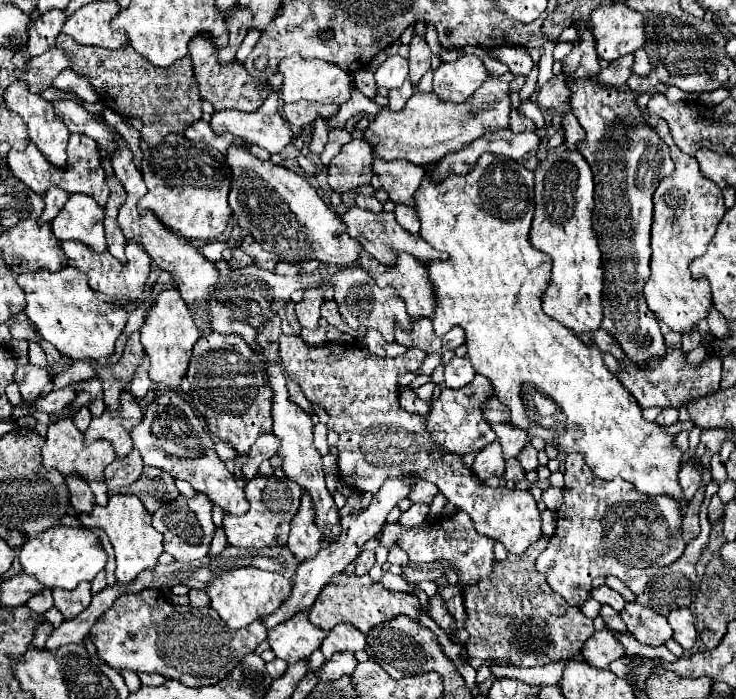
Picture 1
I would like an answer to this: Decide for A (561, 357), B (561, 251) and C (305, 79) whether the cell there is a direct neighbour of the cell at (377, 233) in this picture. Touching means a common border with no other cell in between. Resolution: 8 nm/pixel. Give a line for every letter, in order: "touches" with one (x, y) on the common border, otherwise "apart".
A: touches (434, 248)
B: apart
C: apart

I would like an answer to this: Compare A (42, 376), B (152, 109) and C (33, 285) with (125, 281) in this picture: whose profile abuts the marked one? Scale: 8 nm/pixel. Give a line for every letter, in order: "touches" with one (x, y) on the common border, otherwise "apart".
A: apart
B: apart
C: touches (84, 274)

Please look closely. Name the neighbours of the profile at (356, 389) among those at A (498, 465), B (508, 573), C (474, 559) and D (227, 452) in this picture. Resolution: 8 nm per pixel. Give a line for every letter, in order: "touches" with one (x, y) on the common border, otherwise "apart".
A: touches (475, 475)
B: touches (527, 548)
C: touches (474, 525)
D: apart

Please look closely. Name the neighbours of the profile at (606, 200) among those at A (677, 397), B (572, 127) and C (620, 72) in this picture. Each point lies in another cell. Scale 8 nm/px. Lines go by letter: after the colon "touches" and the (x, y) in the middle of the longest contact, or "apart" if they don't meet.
A: touches (647, 360)
B: touches (582, 126)
C: touches (605, 85)

